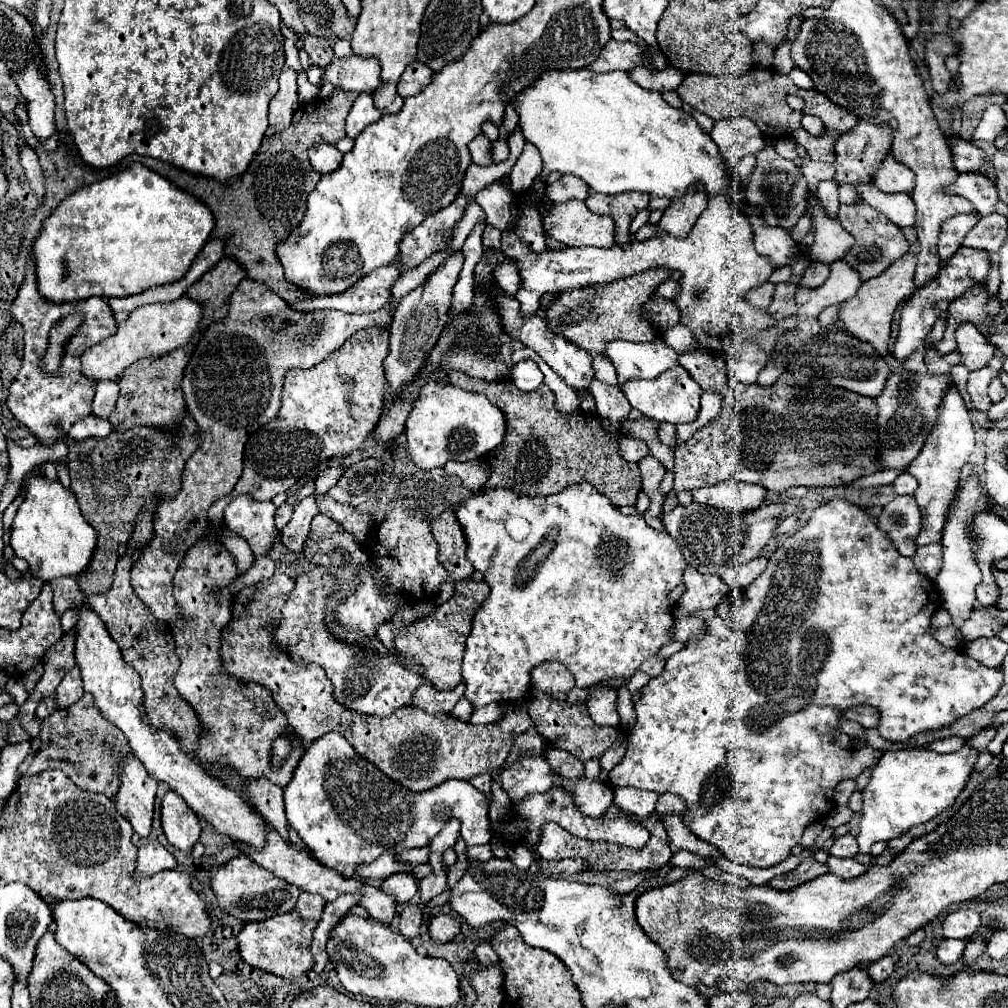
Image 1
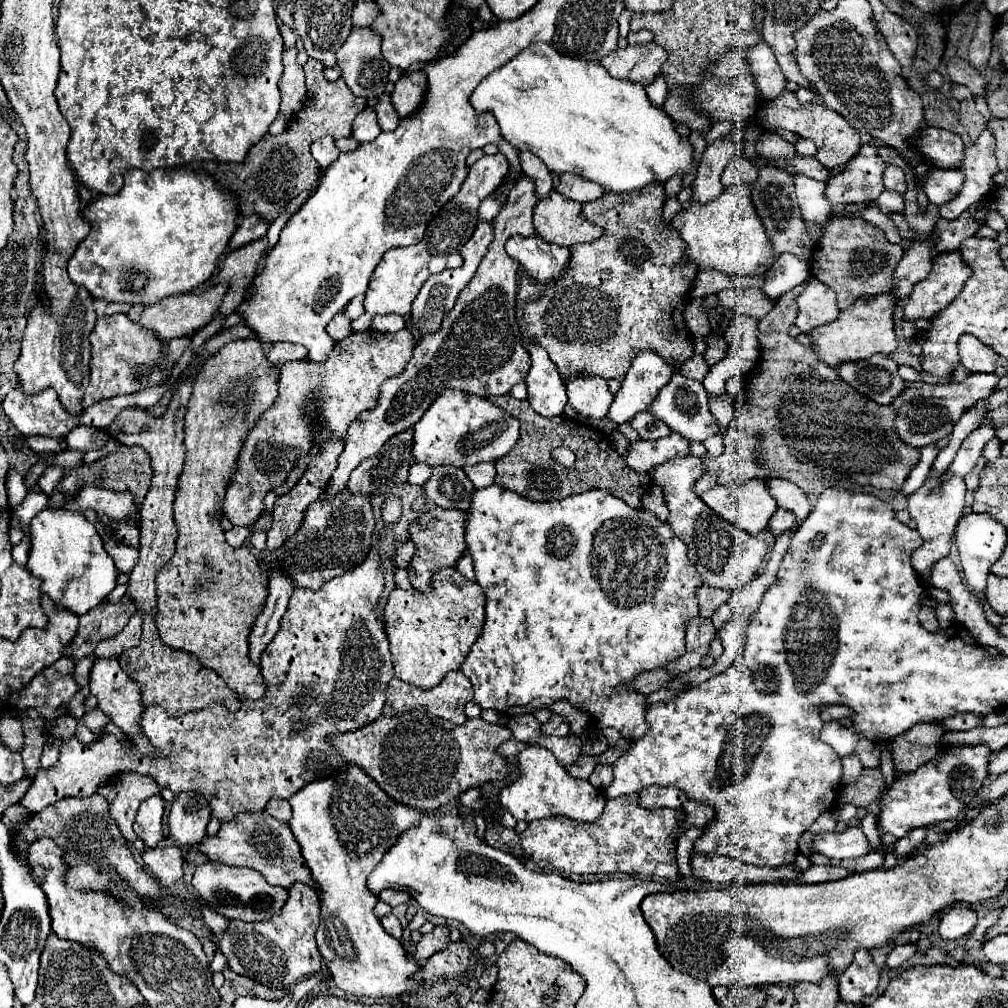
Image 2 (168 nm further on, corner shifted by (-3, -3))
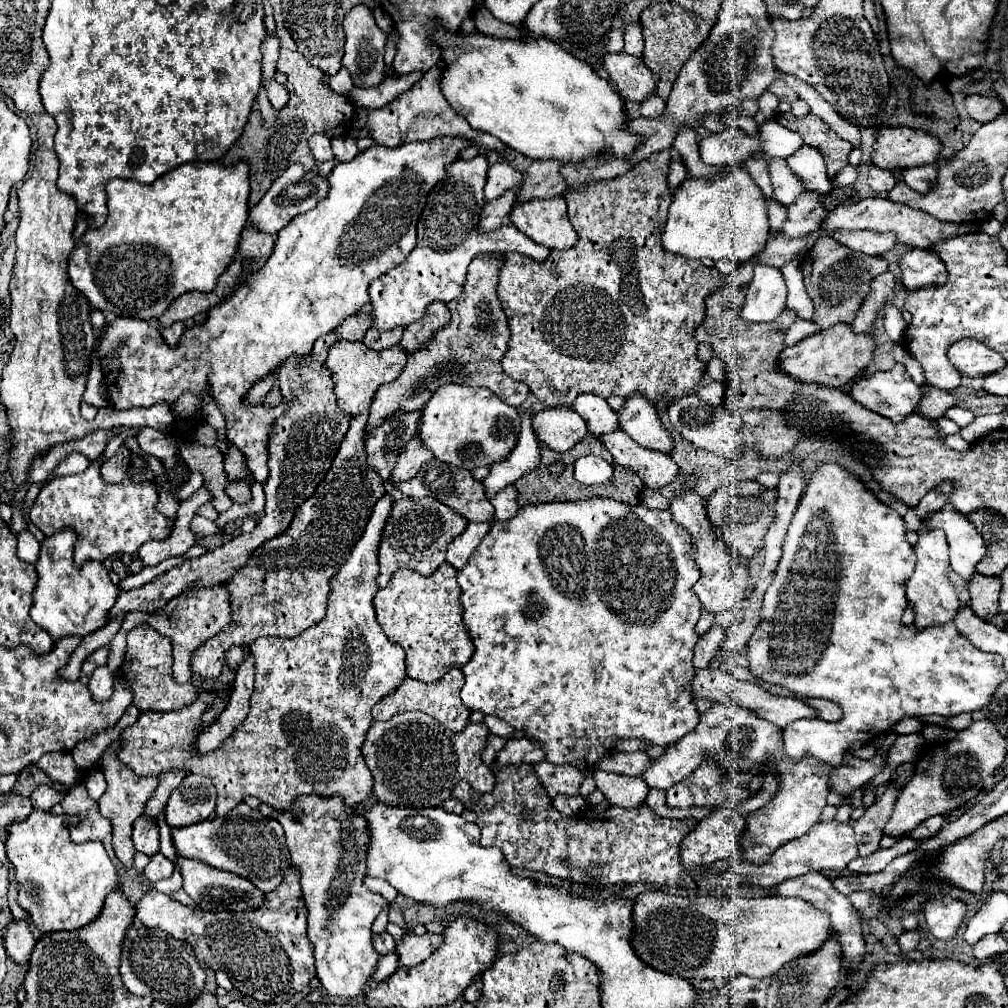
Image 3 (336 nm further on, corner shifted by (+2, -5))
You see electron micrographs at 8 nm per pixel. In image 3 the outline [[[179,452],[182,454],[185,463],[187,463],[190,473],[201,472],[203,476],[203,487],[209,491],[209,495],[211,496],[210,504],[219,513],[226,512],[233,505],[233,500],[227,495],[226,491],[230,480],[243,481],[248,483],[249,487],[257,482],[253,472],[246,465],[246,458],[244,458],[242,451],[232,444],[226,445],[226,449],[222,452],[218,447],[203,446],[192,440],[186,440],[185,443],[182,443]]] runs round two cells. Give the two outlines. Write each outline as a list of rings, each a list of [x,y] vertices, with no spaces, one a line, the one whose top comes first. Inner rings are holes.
[[[186,440],[179,449],[188,470],[201,472],[203,487],[209,491],[211,506],[217,512],[226,512],[233,505],[233,500],[227,495],[227,473],[224,470],[224,453],[218,447],[203,446],[194,441]]]
[[[232,444],[226,445],[224,453],[224,470],[227,473],[227,479],[240,480],[249,484],[249,487],[255,484],[257,480],[254,478],[253,472],[246,465],[241,450]]]

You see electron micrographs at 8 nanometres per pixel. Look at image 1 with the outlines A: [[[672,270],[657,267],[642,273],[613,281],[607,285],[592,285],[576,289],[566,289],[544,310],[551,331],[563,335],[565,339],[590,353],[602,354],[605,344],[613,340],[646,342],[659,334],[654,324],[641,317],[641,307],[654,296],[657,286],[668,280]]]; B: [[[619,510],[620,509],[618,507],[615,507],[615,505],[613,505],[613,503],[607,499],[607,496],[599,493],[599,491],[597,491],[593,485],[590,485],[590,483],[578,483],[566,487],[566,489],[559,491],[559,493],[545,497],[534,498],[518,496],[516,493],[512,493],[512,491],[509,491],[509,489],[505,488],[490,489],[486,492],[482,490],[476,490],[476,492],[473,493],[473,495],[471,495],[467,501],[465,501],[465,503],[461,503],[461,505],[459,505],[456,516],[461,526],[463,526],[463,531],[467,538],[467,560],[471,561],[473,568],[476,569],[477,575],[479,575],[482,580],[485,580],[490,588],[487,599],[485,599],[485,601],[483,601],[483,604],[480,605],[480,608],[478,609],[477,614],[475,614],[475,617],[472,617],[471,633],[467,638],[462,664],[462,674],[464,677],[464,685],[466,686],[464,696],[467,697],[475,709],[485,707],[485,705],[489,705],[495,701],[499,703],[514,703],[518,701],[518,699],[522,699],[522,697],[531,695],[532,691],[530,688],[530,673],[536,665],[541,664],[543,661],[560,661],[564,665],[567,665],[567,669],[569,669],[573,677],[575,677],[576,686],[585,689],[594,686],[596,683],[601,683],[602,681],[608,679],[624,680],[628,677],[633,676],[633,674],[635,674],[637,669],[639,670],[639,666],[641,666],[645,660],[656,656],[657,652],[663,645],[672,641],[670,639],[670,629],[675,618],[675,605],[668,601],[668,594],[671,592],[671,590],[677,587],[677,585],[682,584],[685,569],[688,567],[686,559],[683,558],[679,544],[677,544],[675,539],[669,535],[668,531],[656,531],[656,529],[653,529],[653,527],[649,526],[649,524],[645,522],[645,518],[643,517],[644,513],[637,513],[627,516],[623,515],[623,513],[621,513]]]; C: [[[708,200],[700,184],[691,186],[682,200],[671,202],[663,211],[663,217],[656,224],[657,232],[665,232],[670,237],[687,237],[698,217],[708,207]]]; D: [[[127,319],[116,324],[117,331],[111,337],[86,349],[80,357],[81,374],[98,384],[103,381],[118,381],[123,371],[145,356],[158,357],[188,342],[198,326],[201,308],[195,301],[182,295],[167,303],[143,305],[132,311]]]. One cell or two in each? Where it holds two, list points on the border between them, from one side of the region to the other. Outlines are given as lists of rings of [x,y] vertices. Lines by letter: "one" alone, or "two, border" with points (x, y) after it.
A: one
B: one
C: one
D: one

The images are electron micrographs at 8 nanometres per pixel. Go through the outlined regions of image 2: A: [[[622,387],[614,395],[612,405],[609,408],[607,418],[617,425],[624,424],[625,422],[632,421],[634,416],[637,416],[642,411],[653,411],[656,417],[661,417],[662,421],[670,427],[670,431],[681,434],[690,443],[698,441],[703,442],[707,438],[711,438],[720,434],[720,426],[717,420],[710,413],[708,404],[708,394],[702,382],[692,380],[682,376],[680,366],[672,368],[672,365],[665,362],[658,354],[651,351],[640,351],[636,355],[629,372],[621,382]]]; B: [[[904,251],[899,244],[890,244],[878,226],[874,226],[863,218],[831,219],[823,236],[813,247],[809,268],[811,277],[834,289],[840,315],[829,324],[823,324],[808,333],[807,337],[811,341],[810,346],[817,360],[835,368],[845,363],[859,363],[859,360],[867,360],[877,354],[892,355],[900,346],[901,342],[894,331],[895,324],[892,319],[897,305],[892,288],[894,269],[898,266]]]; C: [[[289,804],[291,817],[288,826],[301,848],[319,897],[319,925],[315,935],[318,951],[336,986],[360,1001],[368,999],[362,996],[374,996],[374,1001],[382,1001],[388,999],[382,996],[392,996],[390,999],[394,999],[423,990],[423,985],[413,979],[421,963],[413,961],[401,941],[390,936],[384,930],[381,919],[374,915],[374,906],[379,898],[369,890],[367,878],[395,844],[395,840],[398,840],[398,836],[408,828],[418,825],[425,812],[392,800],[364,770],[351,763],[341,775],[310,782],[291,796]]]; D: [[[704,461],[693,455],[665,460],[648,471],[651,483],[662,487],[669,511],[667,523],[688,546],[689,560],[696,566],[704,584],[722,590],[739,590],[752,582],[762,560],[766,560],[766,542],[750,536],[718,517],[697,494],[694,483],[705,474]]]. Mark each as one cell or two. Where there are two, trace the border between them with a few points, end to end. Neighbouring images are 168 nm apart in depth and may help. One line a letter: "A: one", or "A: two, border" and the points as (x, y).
A: two, border (673, 368), (669, 382), (659, 390), (651, 404), (646, 408)
B: two, border (891, 292), (871, 296), (864, 295), (840, 311)
C: one
D: one

